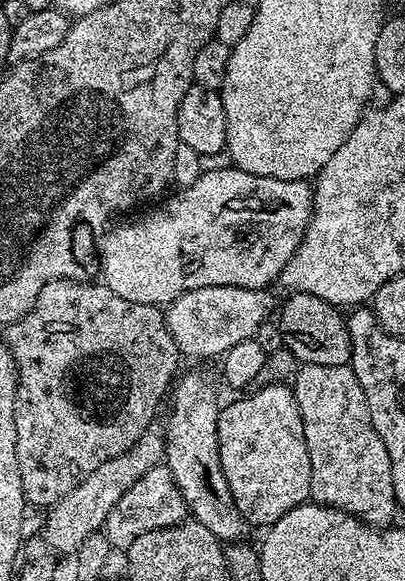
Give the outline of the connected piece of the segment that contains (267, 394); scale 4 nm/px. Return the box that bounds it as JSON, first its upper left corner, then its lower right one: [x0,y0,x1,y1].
[217,383,311,527]

